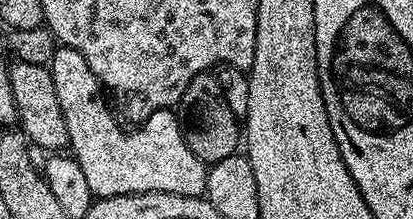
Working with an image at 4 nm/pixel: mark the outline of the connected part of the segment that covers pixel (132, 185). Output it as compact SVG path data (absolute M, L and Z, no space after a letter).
M59 46L48 66L54 77L56 97L60 97L60 109L64 109L64 125L68 125L70 138L69 150L88 181L88 189L92 189L92 193L97 198L107 199L117 195L135 195L136 193L172 193L184 197L205 196L207 164L201 163L196 153L192 153L192 149L186 144L184 127L178 124L173 110L153 111L145 116L141 125L133 129L127 129L125 126L118 127L119 120L111 104L107 100L107 104L102 100L102 95L104 96L102 84L94 76L92 69L88 69L88 61L84 61L84 57L76 53L76 49Z

